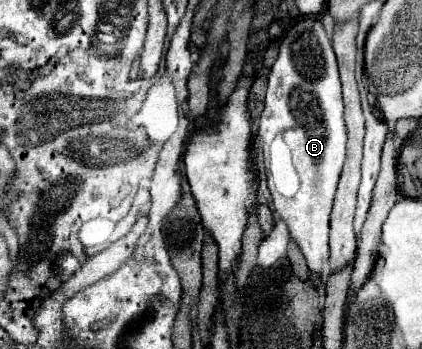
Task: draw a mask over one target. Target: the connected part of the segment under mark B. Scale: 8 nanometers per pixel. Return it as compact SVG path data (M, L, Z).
M302 17L292 23L280 43L280 53L268 75L268 89L264 111L260 115L258 137L262 139L262 153L268 177L268 189L278 215L286 221L290 237L300 245L308 269L318 273L326 283L330 275L329 231L330 211L334 205L336 185L346 159L346 127L344 127L344 105L340 93L338 65L328 33L318 17Z

